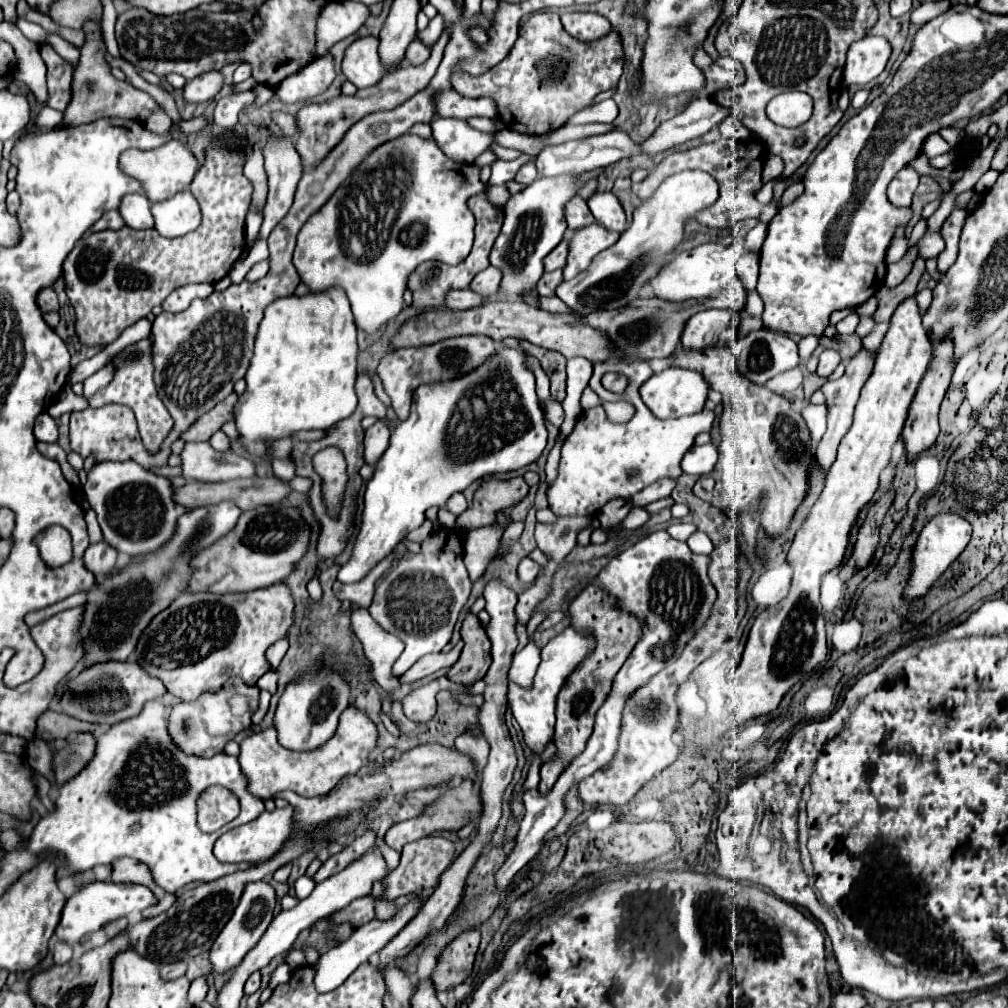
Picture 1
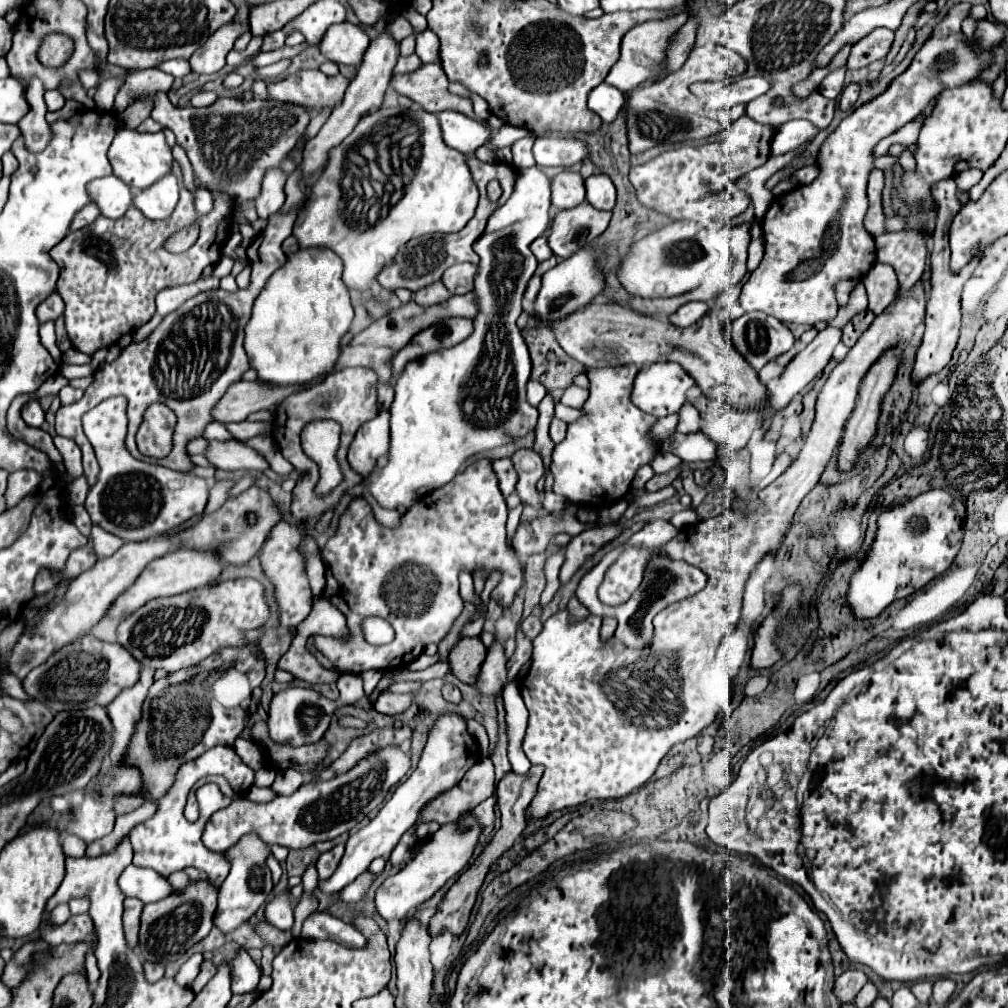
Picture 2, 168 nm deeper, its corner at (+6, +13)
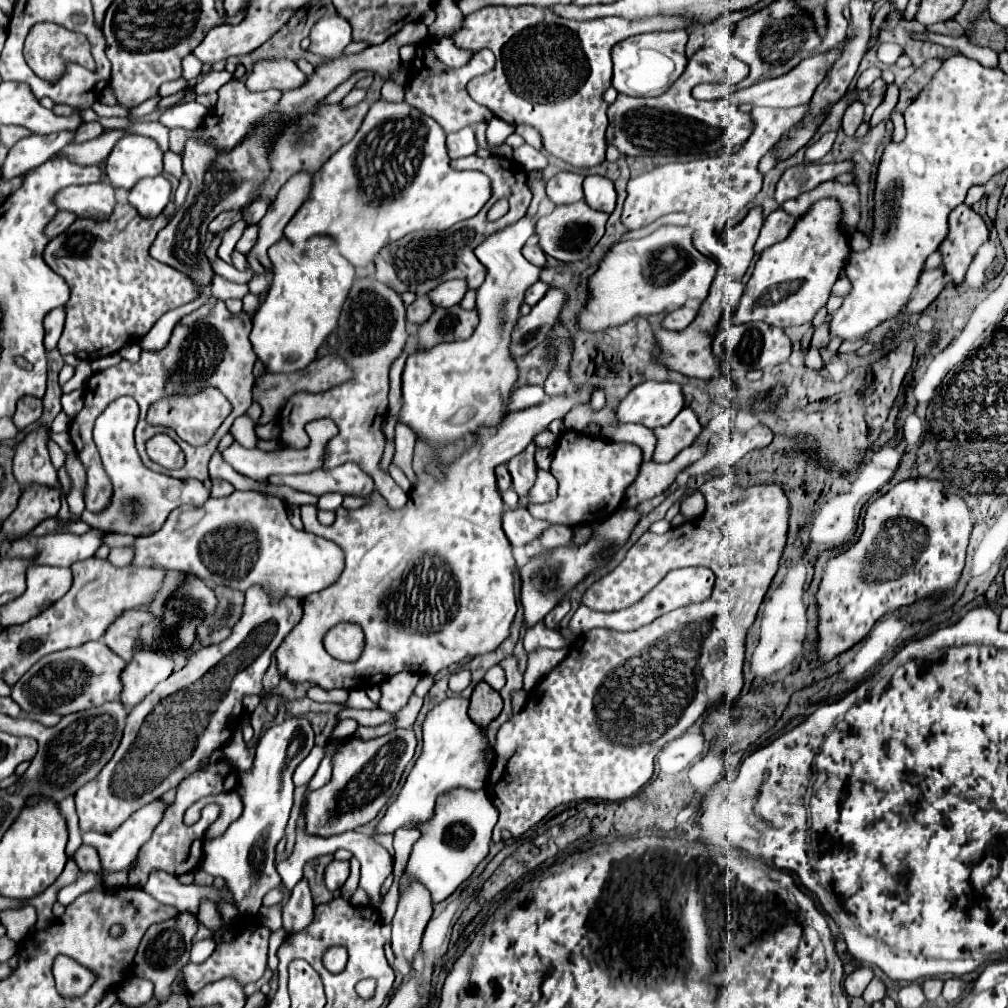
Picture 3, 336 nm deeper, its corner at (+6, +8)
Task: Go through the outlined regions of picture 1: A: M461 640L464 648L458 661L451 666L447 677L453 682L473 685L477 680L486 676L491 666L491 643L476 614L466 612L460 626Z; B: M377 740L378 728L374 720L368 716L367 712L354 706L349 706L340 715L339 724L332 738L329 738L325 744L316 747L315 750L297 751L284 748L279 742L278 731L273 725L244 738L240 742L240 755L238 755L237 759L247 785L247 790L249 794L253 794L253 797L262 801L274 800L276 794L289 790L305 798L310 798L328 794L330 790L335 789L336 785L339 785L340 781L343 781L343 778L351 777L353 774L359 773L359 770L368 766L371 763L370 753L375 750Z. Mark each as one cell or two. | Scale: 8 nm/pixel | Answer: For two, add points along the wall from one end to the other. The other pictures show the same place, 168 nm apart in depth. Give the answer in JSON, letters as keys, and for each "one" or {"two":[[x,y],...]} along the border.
{"A":"one","B":"one"}

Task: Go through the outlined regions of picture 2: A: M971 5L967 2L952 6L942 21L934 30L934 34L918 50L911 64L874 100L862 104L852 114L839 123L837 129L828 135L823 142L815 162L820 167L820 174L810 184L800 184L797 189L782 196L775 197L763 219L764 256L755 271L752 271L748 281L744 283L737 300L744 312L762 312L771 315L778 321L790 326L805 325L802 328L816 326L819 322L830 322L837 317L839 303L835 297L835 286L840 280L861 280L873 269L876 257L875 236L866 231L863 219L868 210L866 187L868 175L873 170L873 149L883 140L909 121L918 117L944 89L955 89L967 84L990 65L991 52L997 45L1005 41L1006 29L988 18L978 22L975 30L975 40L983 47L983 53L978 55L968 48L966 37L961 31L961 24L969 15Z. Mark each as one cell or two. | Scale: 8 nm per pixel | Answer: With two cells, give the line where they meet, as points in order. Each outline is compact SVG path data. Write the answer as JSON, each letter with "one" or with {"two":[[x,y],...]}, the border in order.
{"A":"one"}

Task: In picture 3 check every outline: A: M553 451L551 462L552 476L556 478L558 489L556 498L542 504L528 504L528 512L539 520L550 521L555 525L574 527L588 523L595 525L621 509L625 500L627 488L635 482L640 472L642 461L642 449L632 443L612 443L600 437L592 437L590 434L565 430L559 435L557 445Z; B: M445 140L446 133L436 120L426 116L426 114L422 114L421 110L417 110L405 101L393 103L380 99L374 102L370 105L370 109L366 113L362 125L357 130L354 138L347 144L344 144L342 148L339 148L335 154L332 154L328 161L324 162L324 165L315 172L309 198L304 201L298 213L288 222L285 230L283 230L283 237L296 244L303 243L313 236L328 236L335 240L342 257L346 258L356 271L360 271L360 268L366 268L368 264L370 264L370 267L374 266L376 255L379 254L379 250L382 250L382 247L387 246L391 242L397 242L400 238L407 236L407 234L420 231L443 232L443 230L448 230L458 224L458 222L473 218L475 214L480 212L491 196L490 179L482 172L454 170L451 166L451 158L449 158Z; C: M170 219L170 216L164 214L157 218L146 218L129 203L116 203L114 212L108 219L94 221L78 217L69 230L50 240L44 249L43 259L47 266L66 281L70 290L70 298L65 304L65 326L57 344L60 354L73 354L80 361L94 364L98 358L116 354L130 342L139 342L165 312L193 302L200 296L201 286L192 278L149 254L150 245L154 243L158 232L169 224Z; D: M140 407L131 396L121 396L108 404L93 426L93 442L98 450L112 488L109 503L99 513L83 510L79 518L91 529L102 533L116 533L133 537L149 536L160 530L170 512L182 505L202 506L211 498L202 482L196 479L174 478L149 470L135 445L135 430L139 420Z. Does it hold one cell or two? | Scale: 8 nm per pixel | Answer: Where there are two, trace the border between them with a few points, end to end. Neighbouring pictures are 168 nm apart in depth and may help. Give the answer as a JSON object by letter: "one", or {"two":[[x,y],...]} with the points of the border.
{"A":"one","B":"one","C":"one","D":"one"}

